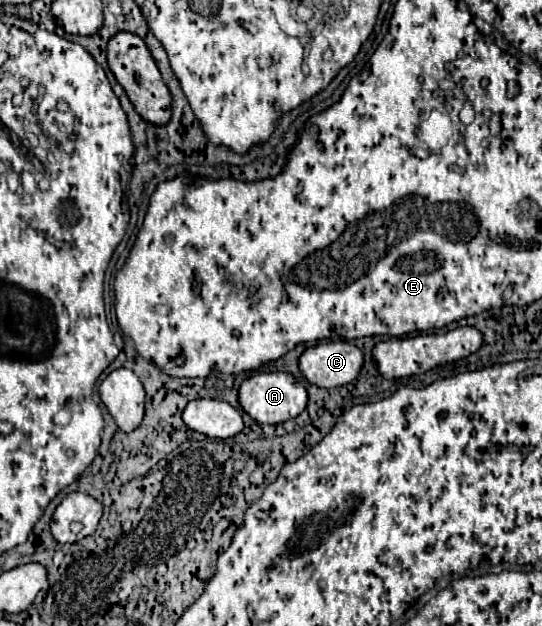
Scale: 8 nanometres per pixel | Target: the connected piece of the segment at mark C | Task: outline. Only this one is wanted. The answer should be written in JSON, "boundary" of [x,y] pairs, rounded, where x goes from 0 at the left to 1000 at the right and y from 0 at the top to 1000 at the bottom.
{"boundary":[[[589,546],[552,569],[555,597],[581,617],[622,620],[659,604],[670,585],[670,562],[637,546]]]}

